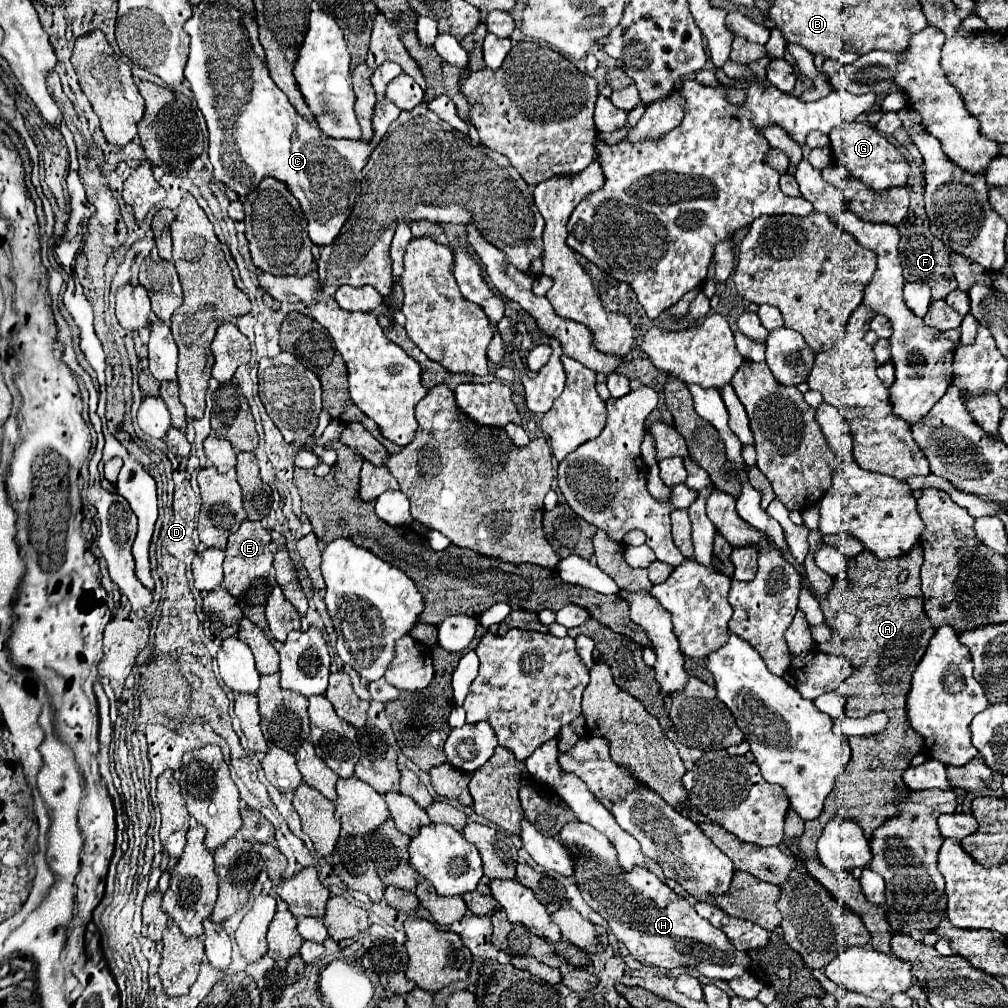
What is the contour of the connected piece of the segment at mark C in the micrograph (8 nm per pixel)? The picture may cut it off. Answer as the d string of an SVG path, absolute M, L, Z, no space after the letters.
M199 3L193 9L193 15L185 23L185 31L191 37L189 61L185 65L185 79L193 91L199 109L207 121L209 129L209 159L213 163L215 181L233 189L239 197L247 197L265 177L279 179L287 185L293 197L299 201L301 211L307 217L307 231L313 243L325 247L333 243L339 235L343 223L353 211L353 201L361 189L361 169L367 165L375 145L387 127L398 118L400 109L387 98L375 104L372 120L373 139L371 141L339 141L323 135L317 125L311 125L301 117L295 107L289 103L287 95L273 83L263 61L253 53L247 29L241 23L241 11L227 3Z

